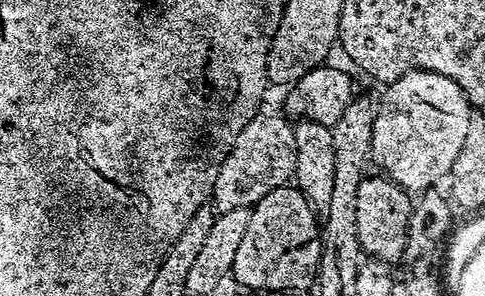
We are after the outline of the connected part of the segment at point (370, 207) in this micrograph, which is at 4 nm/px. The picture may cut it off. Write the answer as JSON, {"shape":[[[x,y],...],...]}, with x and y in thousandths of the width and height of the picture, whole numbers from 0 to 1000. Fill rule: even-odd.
{"shape":[[[753,595],[736,635],[736,811],[746,855],[781,892],[821,889],[835,851],[852,669],[796,595]]]}

